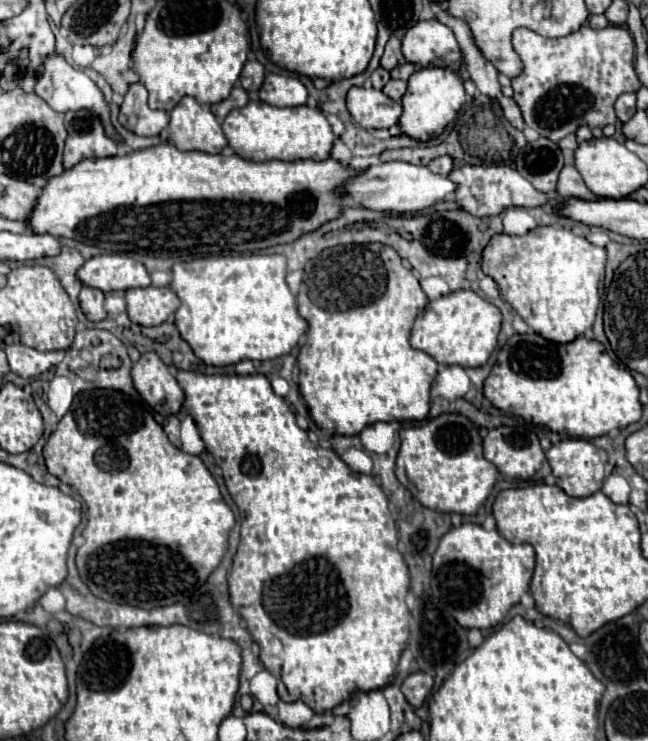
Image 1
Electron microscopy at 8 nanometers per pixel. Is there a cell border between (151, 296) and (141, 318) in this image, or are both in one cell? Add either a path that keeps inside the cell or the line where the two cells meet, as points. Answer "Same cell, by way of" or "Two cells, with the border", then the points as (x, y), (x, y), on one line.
Same cell, by way of (146, 306)

